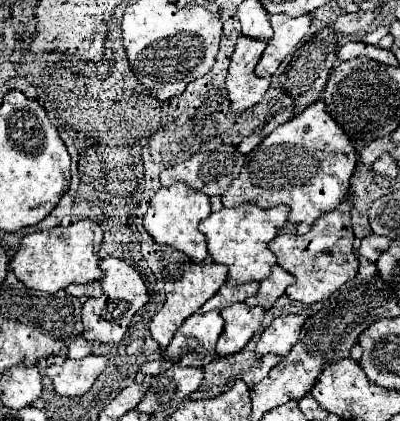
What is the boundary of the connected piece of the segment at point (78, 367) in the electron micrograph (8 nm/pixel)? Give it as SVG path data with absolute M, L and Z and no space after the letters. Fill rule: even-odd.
M88 355L80 361L64 359L62 363L54 363L46 369L46 375L52 379L56 393L74 397L86 393L104 369L106 357Z

